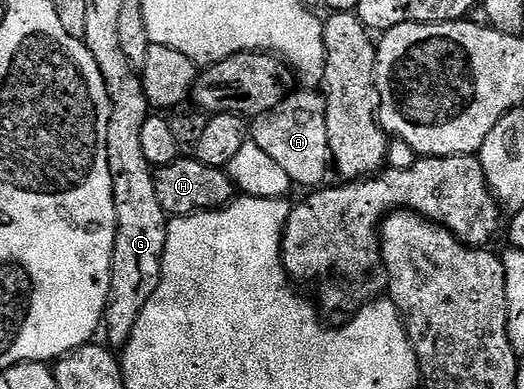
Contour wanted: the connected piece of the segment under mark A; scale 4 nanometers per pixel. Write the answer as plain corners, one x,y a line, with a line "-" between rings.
318,91
291,92
272,111
264,111
252,121
252,140
258,144
260,151
272,155
284,171
288,171
291,182
297,186
310,185
318,187
323,184
326,172
331,172
332,158
328,141
328,115
326,99

